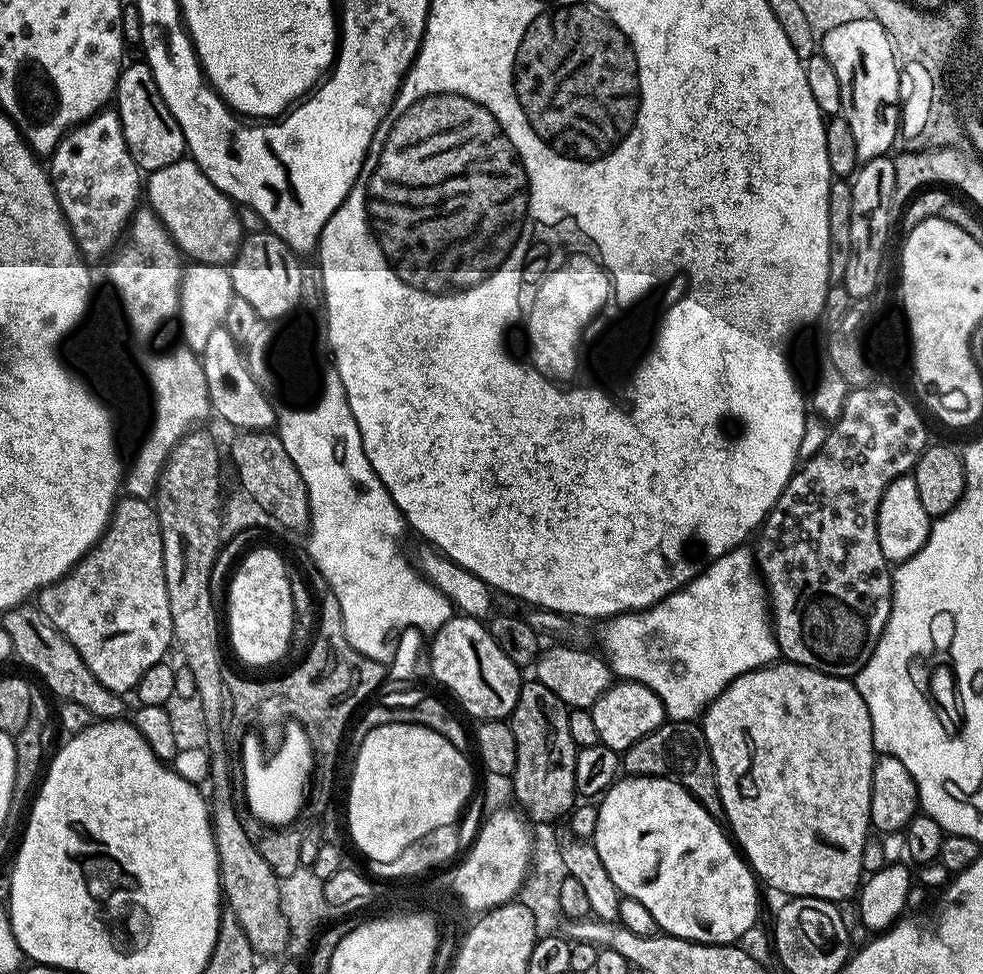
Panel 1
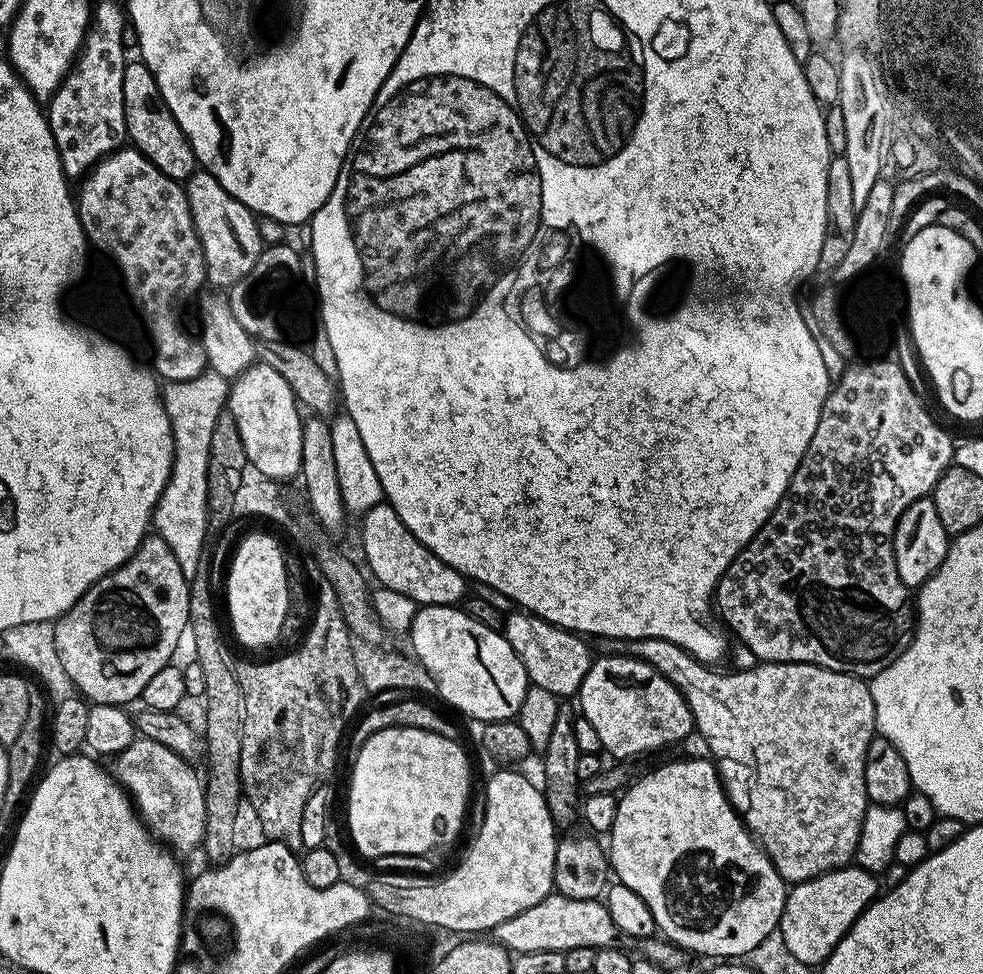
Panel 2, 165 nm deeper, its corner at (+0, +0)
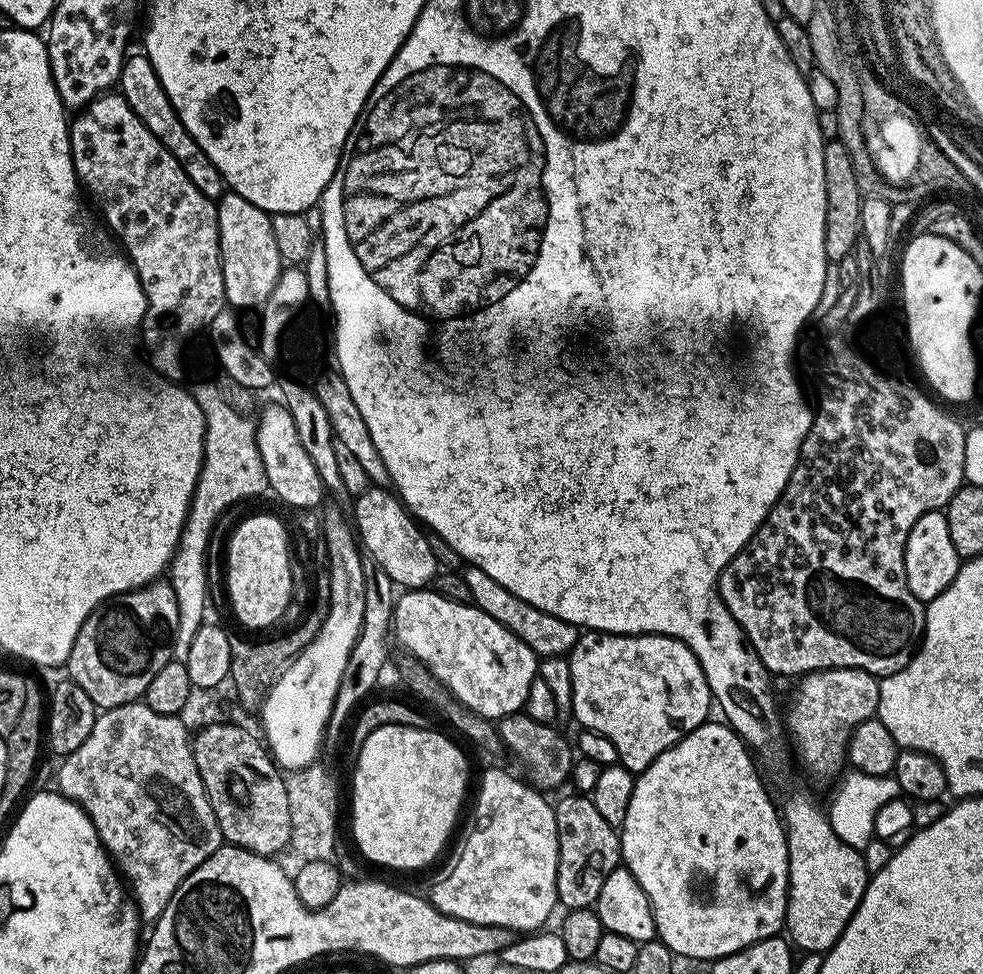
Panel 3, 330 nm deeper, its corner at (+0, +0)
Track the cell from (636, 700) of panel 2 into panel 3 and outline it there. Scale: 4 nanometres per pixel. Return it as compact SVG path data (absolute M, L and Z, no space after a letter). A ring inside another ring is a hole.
M591 630L583 633L582 639L577 642L570 655L567 657L572 675L572 685L574 686L574 698L572 699L572 716L581 725L581 729L589 732L597 732L610 742L614 742L614 750L618 750L618 758L624 767L629 768L633 774L645 772L655 760L666 751L667 748L673 748L682 737L690 734L699 724L705 723L709 719L708 711L713 711L714 697L710 686L706 682L706 674L702 674L702 666L698 658L687 648L681 640L675 640L673 636L618 636L615 634L605 634L603 632L594 632Z

